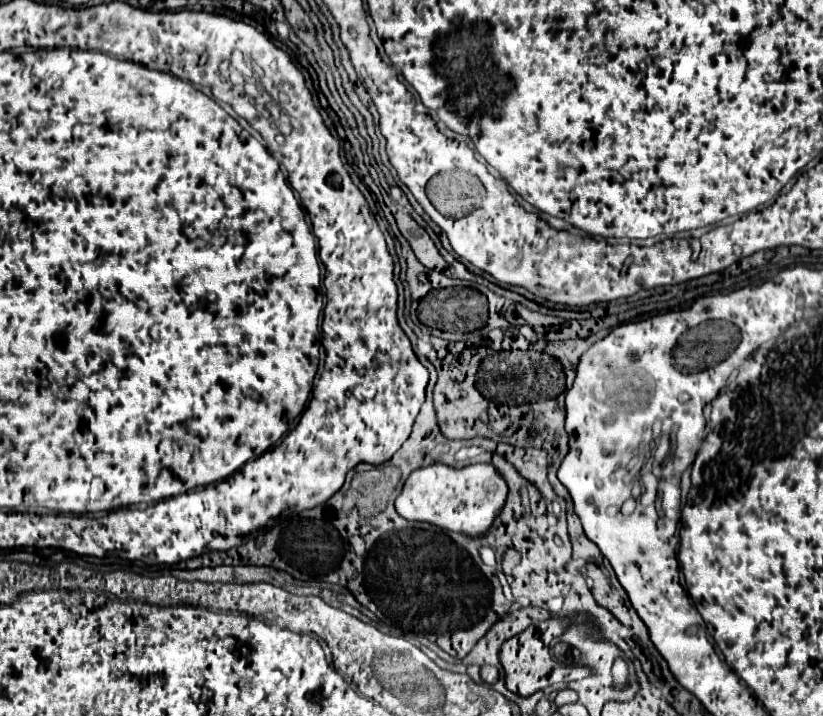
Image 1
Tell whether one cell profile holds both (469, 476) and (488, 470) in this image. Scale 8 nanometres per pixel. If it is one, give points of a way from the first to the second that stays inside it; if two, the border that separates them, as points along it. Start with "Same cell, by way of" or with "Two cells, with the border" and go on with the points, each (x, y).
Same cell, by way of (479, 474)

